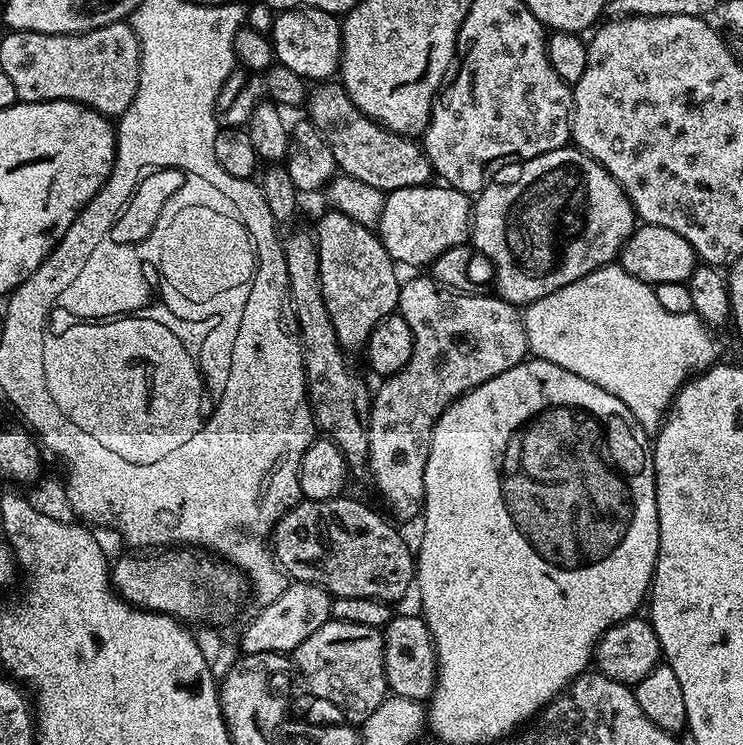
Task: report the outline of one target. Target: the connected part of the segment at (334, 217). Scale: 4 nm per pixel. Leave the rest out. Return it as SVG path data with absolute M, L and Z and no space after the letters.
M333 208L314 228L314 239L318 246L322 298L326 298L326 310L330 310L334 334L338 334L345 353L359 353L380 319L397 311L402 283L401 277L396 277L397 265L371 227L354 222Z

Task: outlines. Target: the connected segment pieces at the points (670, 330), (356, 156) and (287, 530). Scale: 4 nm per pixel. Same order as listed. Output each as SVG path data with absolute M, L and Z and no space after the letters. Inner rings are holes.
M616 262L578 278L578 282L570 282L570 286L546 294L546 298L538 298L523 309L522 315L528 350L535 359L554 362L554 366L562 366L562 370L570 370L570 374L578 374L578 378L602 386L606 394L614 394L614 398L628 407L630 414L634 414L649 434L660 431L672 399L682 385L688 383L690 377L711 368L719 357L716 355L720 352L720 344L712 333L715 331L702 317L693 311L670 314L670 310L658 303L653 285L634 278L634 274L626 274Z
M320 82L307 93L307 119L326 138L343 175L358 178L366 186L374 186L385 194L403 188L423 188L433 179L432 164L423 147L415 139L390 132L371 120L346 94L339 82ZM333 83L333 84L332 84ZM316 88L316 89L314 89Z
M341 494L329 500L301 499L272 529L272 554L285 577L318 584L333 597L374 598L397 602L396 600L402 599L408 591L413 591L416 561L413 549L408 549L407 542L395 528L397 525L381 516L374 509L367 508L362 501L351 500L348 494Z

